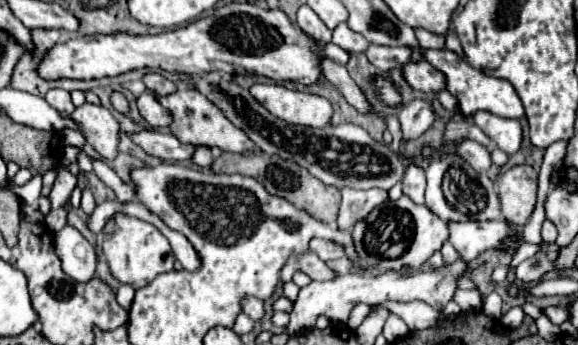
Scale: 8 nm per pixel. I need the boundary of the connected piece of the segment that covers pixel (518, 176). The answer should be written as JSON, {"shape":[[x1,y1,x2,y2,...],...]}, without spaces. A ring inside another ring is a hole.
{"shape":[[514,165,498,179,498,195,504,217,514,225,526,225,536,205,538,173,530,165]]}

